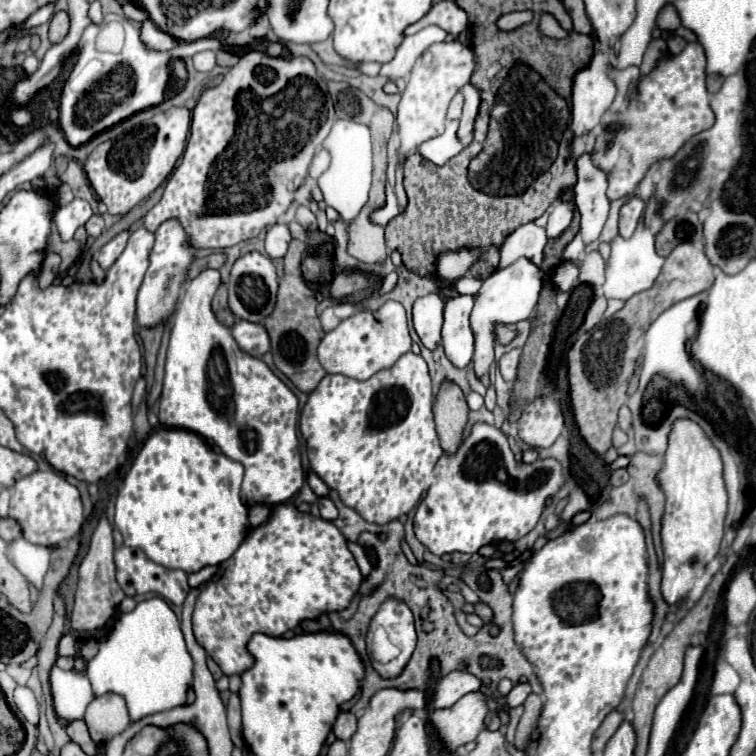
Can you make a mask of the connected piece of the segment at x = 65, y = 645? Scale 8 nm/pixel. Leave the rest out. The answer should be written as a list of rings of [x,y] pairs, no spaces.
[[[73,633],[64,635],[64,637],[60,639],[60,649],[58,649],[58,653],[64,655],[64,657],[74,657],[76,655],[75,643],[76,637]]]

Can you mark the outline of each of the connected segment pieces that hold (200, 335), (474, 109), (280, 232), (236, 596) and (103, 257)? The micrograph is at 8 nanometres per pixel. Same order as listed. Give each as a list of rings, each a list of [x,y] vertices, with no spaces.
[[[204,269],[186,287],[180,305],[174,313],[174,325],[170,333],[170,345],[166,355],[166,375],[160,401],[158,419],[164,427],[180,427],[198,433],[204,439],[212,439],[226,457],[244,465],[242,501],[244,503],[284,503],[304,485],[304,469],[298,451],[298,399],[296,395],[270,371],[270,367],[252,357],[236,345],[232,331],[222,325],[212,313],[212,297],[220,287],[220,271]]]
[[[468,83],[462,87],[462,95],[464,95],[464,111],[462,111],[462,117],[460,117],[460,127],[458,127],[458,137],[460,141],[464,143],[470,143],[470,137],[472,137],[472,131],[474,131],[474,119],[478,115],[478,105],[480,105],[480,97],[478,97],[478,91]]]
[[[284,223],[272,225],[272,227],[266,231],[266,253],[268,253],[272,259],[284,257],[290,239],[292,239],[292,237],[290,237],[288,225],[284,225]]]
[[[276,505],[272,517],[246,535],[238,551],[218,567],[216,575],[200,591],[192,615],[194,635],[206,653],[220,665],[224,675],[240,675],[250,667],[246,643],[254,633],[282,635],[304,619],[316,619],[320,613],[346,609],[358,591],[360,581],[362,573],[356,559],[352,557],[344,535],[332,521],[304,515],[292,505]]]
[[[128,231],[116,235],[110,243],[106,243],[102,249],[100,249],[100,255],[98,255],[98,263],[102,269],[108,269],[114,265],[114,261],[122,255],[122,251],[126,249],[126,243],[128,243]]]

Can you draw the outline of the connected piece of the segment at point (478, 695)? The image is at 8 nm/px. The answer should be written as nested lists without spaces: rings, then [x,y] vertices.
[[[472,691],[458,699],[448,709],[432,709],[430,721],[438,729],[448,751],[456,751],[468,741],[474,741],[484,729],[484,717],[488,713],[486,693]]]

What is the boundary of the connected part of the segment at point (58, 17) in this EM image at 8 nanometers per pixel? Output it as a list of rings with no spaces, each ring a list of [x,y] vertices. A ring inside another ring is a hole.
[[[58,11],[52,21],[50,21],[50,41],[52,43],[60,43],[70,29],[70,21],[68,21],[68,13],[66,11]]]

